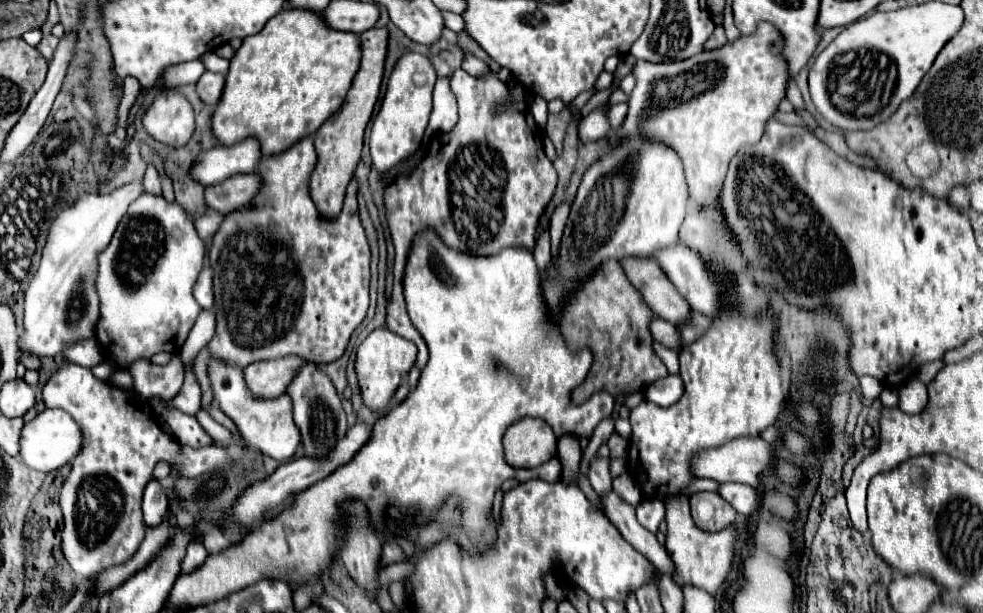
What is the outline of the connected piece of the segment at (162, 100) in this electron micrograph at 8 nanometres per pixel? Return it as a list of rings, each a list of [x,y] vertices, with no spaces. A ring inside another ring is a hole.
[[[165,90],[165,96],[155,96],[147,108],[143,126],[155,140],[179,148],[187,144],[193,134],[193,108],[179,92]]]

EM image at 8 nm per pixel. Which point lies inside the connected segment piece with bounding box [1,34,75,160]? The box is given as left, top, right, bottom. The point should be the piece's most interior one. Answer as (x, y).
(33, 118)

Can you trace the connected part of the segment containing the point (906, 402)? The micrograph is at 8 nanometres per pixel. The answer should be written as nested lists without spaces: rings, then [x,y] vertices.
[[[919,378],[907,382],[899,390],[899,408],[907,414],[917,414],[927,404],[927,386]]]

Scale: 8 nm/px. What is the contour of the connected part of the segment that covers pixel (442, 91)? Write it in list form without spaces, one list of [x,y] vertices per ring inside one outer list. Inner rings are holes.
[[[441,76],[435,84],[433,112],[422,140],[423,147],[427,147],[433,132],[437,130],[449,132],[455,124],[457,124],[457,100],[455,100],[455,94],[451,92],[449,76]]]

